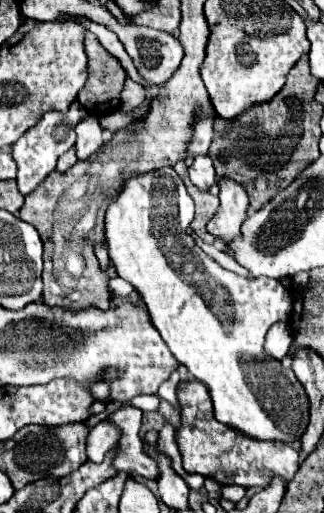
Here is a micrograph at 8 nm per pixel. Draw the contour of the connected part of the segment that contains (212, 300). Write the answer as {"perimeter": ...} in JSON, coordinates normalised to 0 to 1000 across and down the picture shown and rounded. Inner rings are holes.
{"perimeter":[[[494,327],[463,339],[401,347],[358,394],[327,413],[327,472],[340,507],[364,538],[389,542],[451,593],[469,632],[500,663],[568,710],[593,733],[630,745],[660,784],[660,811],[673,823],[728,834],[790,858],[907,862],[951,827],[951,776],[932,749],[895,737],[870,706],[833,698],[809,671],[827,639],[846,628],[883,628],[901,604],[901,573],[846,542],[747,542],[691,526],[642,503],[580,460],[580,441],[599,425],[599,394],[580,382],[556,343],[537,327]]]}

